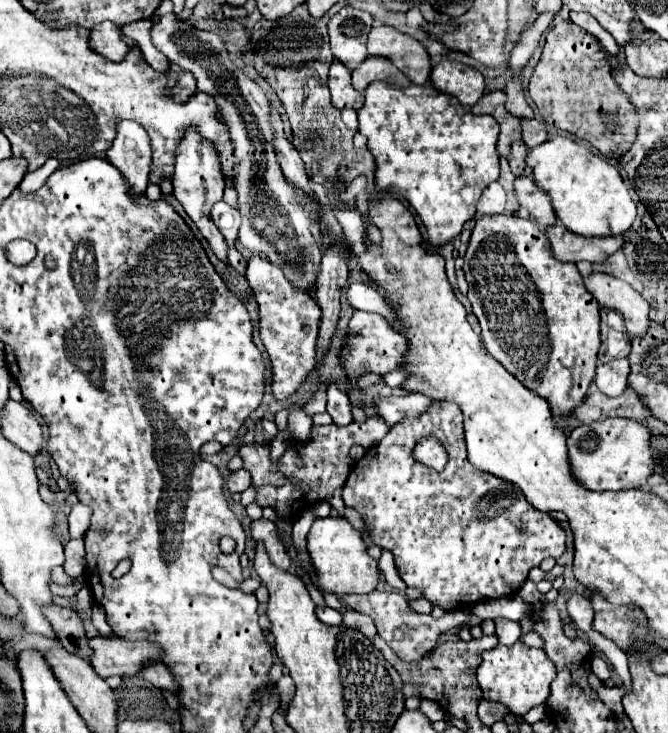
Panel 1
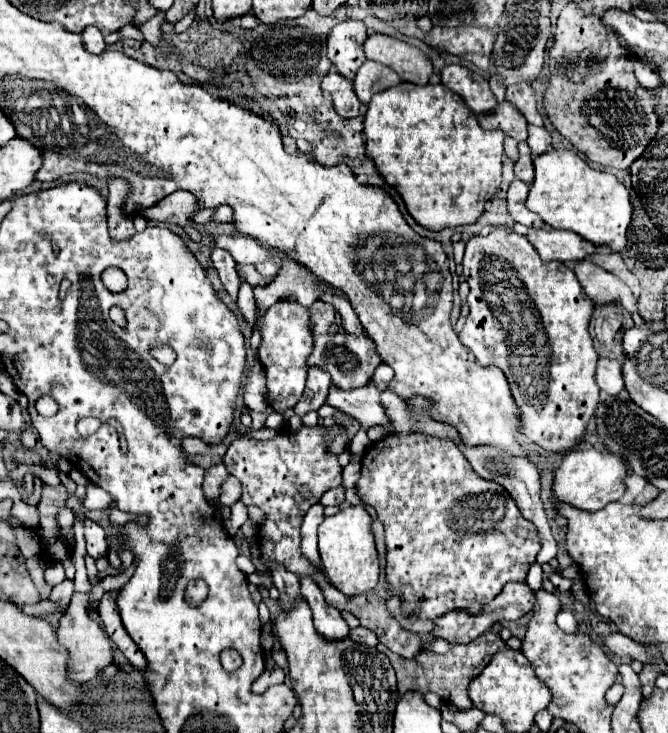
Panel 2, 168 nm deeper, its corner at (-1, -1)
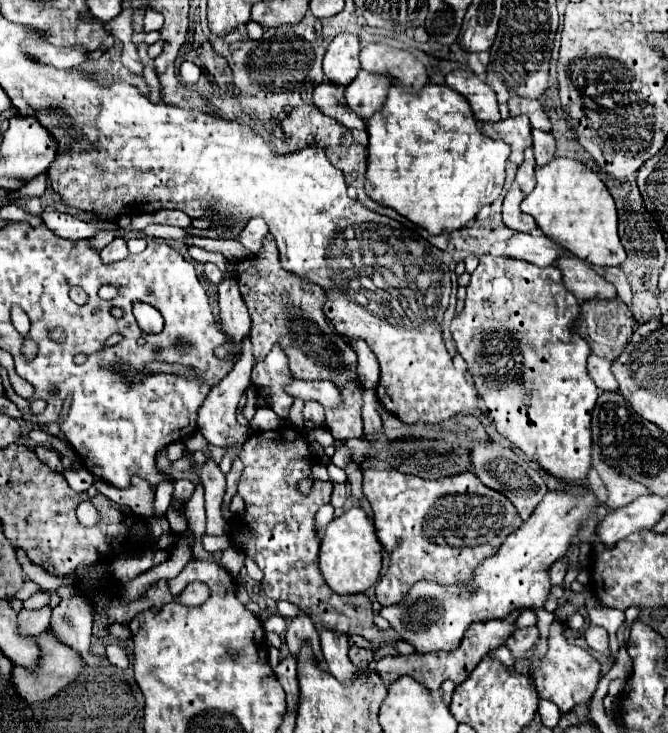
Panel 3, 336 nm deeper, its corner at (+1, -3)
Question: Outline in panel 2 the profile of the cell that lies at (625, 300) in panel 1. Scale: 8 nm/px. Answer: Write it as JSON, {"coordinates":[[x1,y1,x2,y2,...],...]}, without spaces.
{"coordinates":[[580,260,574,264,574,274,594,304,622,304,630,314,636,312,636,298,630,288,604,268,598,268,590,260]]}

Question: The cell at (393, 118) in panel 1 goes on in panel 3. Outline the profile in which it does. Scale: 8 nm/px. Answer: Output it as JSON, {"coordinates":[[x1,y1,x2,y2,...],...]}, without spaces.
{"coordinates":[[394,84,382,110,370,116,366,124,370,136,366,194,376,202,394,208,398,214,406,216,430,234,460,230,476,218,484,204,492,204,500,196,510,146,506,142,486,138,480,132,466,98,448,86,426,84,420,92,410,94,402,86]]}

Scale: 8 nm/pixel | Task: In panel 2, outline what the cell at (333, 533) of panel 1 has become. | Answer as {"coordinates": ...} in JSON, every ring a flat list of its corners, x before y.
{"coordinates":[[358,504,358,506,348,506,330,518,324,518,324,522,318,528,320,560,324,566,322,570,328,576,328,580,346,596,370,592,378,584,380,566,378,566,378,552,374,546,370,524,372,524,370,514,362,504]]}

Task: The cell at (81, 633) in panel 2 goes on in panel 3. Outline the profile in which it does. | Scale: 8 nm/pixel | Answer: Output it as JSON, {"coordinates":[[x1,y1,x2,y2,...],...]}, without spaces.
{"coordinates":[[42,632,36,636,36,642,40,646,40,666,34,672,28,672,24,668,14,666,14,684,16,690,22,698,26,698,26,702,34,704,38,700,46,700,52,698,54,694,58,694,62,688,66,688,72,680,76,680,82,672,84,672,84,660,82,654,76,652,74,648,70,648,68,644,64,644,62,640,58,640,52,632]]}

